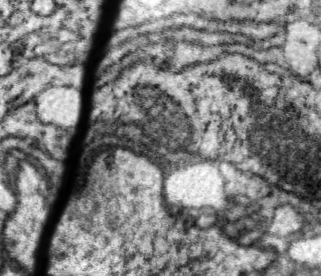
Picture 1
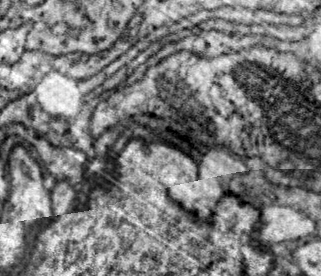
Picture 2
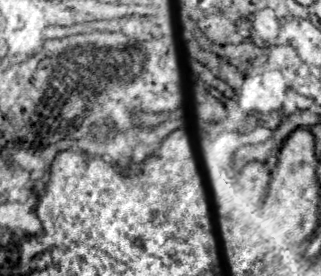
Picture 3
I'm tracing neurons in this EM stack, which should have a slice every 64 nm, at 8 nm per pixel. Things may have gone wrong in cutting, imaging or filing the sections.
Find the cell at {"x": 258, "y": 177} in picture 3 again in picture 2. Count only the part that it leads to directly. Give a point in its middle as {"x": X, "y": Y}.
{"x": 62, "y": 196}

